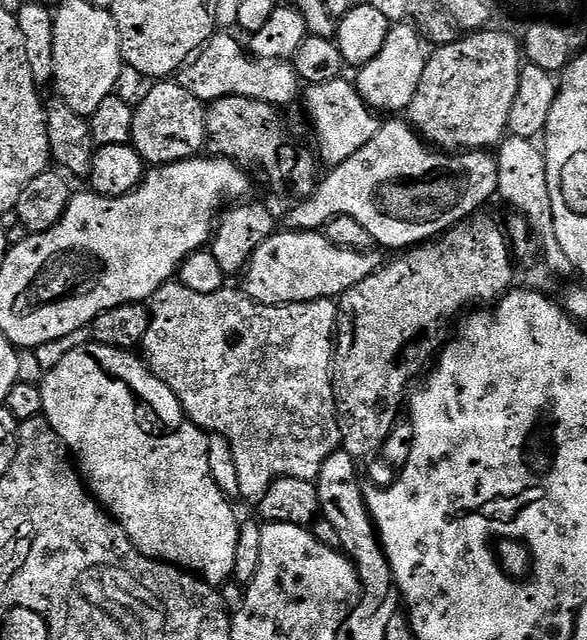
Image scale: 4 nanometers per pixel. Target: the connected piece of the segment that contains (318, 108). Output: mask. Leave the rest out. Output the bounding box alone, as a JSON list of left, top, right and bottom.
[304,78,380,165]

